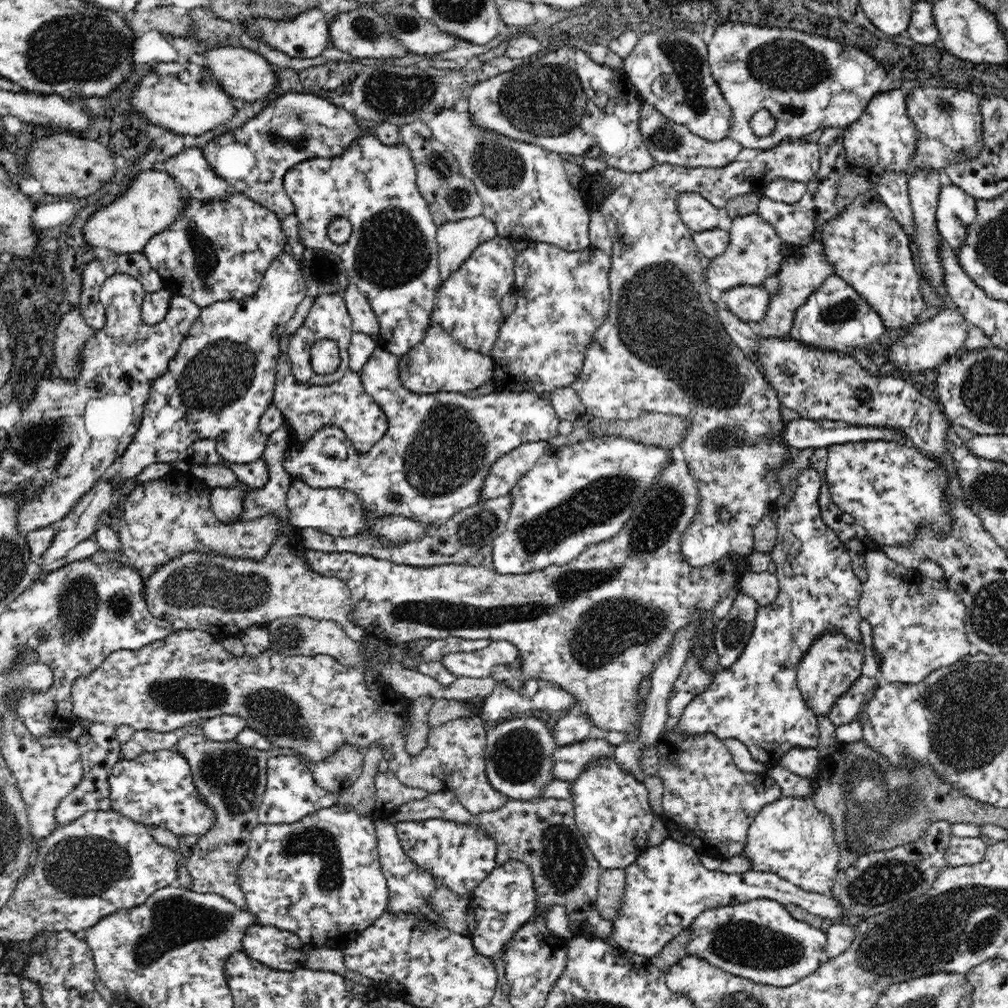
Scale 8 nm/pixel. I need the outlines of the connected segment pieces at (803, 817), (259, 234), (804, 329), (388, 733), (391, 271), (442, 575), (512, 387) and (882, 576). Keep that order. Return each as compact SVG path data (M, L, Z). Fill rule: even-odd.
M811 795L805 797L781 796L767 804L754 818L748 830L745 850L740 854L752 860L755 872L772 872L790 881L807 892L833 897L837 893L837 884L841 876L838 869L840 851L836 847L831 818L822 814L814 804Z
M236 190L222 200L209 203L194 199L188 192L184 192L184 197L185 207L179 217L168 228L151 236L143 248L151 267L160 275L163 288L193 300L200 308L254 294L270 263L287 251L287 238L276 213Z
M834 273L808 297L804 306L800 306L796 310L794 324L792 324L787 338L802 341L802 343L814 346L820 350L833 350L833 352L851 355L854 350L864 350L864 348L867 348L868 344L877 340L885 332L886 325L884 325L884 321L880 319L880 314L870 307L866 297L859 295L854 287L851 287L842 277Z
M186 630L185 632L176 631L168 636L164 640L154 640L146 646L142 646L138 650L128 650L122 649L116 652L112 652L110 656L106 656L106 660L94 670L90 672L90 676L82 676L78 678L74 684L72 684L72 692L70 694L70 699L72 699L72 711L74 711L74 717L78 719L78 722L88 719L94 723L102 723L106 725L130 725L134 730L152 730L156 732L170 732L180 728L188 722L193 720L207 719L218 715L238 715L238 718L245 720L246 726L252 730L256 730L262 733L264 738L270 741L273 747L287 748L293 754L298 756L303 756L313 762L322 762L326 760L328 756L332 756L342 744L351 744L355 746L358 750L362 748L370 748L372 744L379 744L381 746L381 751L383 752L383 758L389 762L389 770L392 771L396 778L400 779L402 783L411 786L418 787L426 790L429 793L446 793L451 792L454 796L462 803L462 806L466 810L470 811L472 814L480 814L480 812L490 812L490 810L496 810L496 808L502 808L506 802L510 801L510 797L496 791L490 781L488 781L488 775L486 774L486 759L484 758L485 746L487 745L487 732L484 729L484 724L486 723L480 717L460 717L448 722L443 725L438 725L432 727L429 730L428 744L427 747L416 756L408 754L406 751L404 738L404 733L402 733L402 728L404 724L408 723L409 714L408 706L411 705L411 699L406 698L400 693L396 693L390 689L390 685L382 679L382 675L376 671L376 667L372 665L370 659L363 657L363 665L361 667L346 667L346 665L340 664L334 657L328 656L326 653L316 653L314 656L286 656L272 649L268 648L264 652L258 653L255 657L250 657L244 653L242 656L236 656L232 652L224 648L223 643L220 640L216 640L209 633L195 630Z
M364 133L340 156L304 160L286 173L282 189L294 203L300 242L305 247L329 250L340 256L347 278L366 295L378 317L377 347L398 358L410 352L422 342L430 328L429 318L441 284L436 240L438 226L430 215L429 202L418 191L416 167L410 149L400 140L388 146L374 133ZM340 216L350 221L352 232L345 243L336 244L328 237L326 226Z
M672 459L655 478L656 482L650 486L650 490L644 492L644 496L635 504L632 516L626 521L624 528L608 540L599 542L598 544L589 544L578 558L571 560L570 563L563 565L550 565L543 568L541 571L529 572L526 574L502 574L479 563L471 564L443 564L433 567L416 567L414 565L396 564L389 560L378 560L371 556L360 556L351 552L322 552L310 549L300 551L301 558L305 560L305 564L312 572L317 572L320 576L326 578L336 578L346 583L350 590L353 607L351 608L351 620L354 624L359 624L366 629L368 637L374 637L382 640L384 643L407 642L413 643L420 638L432 638L438 640L448 636L456 636L464 640L480 640L486 638L491 641L507 640L516 645L522 657L520 665L510 667L499 667L490 672L490 676L496 679L496 682L505 681L508 686L516 690L521 687L524 681L530 680L532 677L542 679L544 681L554 681L560 685L562 689L572 693L574 699L578 701L577 712L582 712L589 716L594 726L608 730L621 732L624 739L633 736L638 731L638 726L641 724L641 718L644 714L645 702L637 700L637 690L639 682L646 676L652 676L656 663L664 654L667 646L670 644L672 637L684 626L692 626L697 624L701 626L701 630L696 632L696 642L692 644L689 654L696 655L700 665L706 671L716 671L720 667L719 656L714 648L711 648L711 635L715 631L716 623L713 620L713 610L715 604L735 585L735 582L740 582L741 578L746 574L744 564L746 564L747 556L732 553L722 556L720 560L716 560L710 566L700 568L692 567L685 561L680 546L682 533L688 528L692 518L697 511L699 503L698 484L692 478L687 467L687 462L682 460Z
M532 242L528 248L517 252L513 268L515 272L513 292L518 300L518 305L510 316L505 317L505 321L502 323L497 339L495 340L494 350L492 350L491 356L494 362L493 378L496 392L530 392L542 395L542 397L548 399L557 389L571 387L583 370L585 354L590 344L592 344L592 340L594 340L594 333L602 326L604 320L606 320L610 308L609 272L611 264L612 259L610 255L594 247L588 247L576 252L568 252L566 249L554 246L553 244Z
M878 548L865 552L865 563L868 576L861 586L857 607L872 628L882 683L916 684L930 672L969 655L965 604L943 580L926 578L917 568L904 568Z

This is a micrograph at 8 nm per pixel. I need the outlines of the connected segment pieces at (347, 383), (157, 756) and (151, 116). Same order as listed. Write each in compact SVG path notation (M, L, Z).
M287 353L279 355L275 372L277 382L273 405L281 410L283 418L292 428L287 447L291 447L292 443L307 441L320 428L338 426L344 431L348 444L359 453L365 453L388 431L388 418L373 396L366 393L359 373L348 370L341 380L328 385L300 384L292 375L292 365Z
M170 749L147 752L132 760L122 759L108 775L110 809L148 827L164 828L176 837L198 837L214 827L216 811L200 801L188 760Z
M190 60L156 63L139 82L128 96L134 112L178 134L200 136L226 124L237 110L231 102L231 96L222 90L213 74Z

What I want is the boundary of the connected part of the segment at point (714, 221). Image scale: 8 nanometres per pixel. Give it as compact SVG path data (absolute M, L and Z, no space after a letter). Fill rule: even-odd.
M681 192L677 196L677 212L683 227L702 232L718 227L718 207L698 192Z

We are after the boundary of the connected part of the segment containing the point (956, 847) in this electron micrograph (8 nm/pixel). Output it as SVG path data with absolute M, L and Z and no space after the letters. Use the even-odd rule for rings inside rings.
M981 836L977 838L950 838L950 844L944 851L944 859L949 867L965 867L966 865L978 864L984 860L986 844Z

